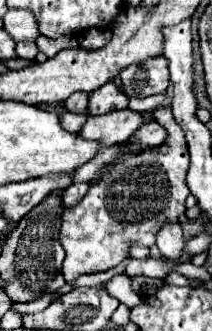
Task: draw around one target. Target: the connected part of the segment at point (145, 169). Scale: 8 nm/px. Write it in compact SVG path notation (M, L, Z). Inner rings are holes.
M170 108L154 110L154 118L166 128L166 142L152 152L142 152L118 164L98 184L90 186L76 208L62 214L60 244L66 250L62 266L66 282L76 282L82 274L114 268L128 256L132 246L154 246L160 228L180 222L180 216L186 212L184 202L190 194L186 184L186 170L190 166L186 138L174 122Z

